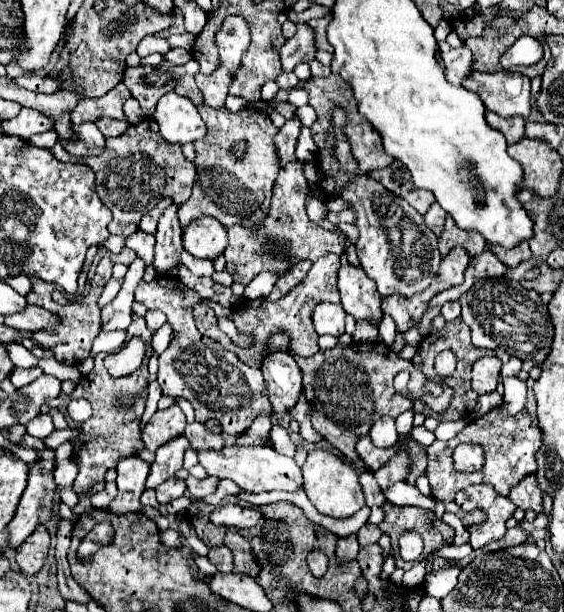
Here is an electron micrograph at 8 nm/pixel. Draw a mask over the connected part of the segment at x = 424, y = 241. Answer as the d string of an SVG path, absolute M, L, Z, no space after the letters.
M356 174L354 182L350 188L346 188L342 198L350 202L352 210L356 212L356 226L360 230L360 238L356 242L358 258L366 274L378 284L380 296L412 296L426 290L436 276L442 258L438 252L436 236L424 224L422 214L382 188L382 184L372 180L368 174Z

